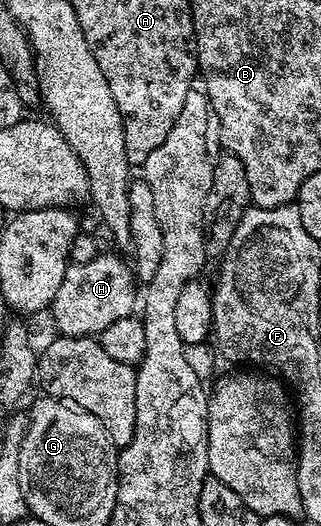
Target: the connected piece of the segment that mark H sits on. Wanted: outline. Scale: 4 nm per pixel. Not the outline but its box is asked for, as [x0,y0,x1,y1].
[51,254,139,337]

